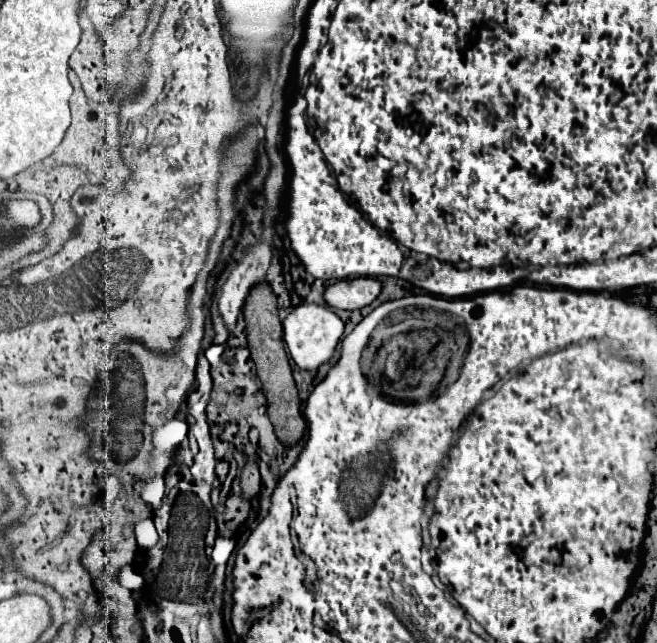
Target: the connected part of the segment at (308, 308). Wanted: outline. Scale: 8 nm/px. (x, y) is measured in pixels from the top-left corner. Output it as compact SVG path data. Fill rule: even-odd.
M301 303L283 321L283 339L289 347L293 361L303 371L321 371L329 367L331 359L335 357L335 349L339 345L341 335L343 335L343 321L325 305Z

